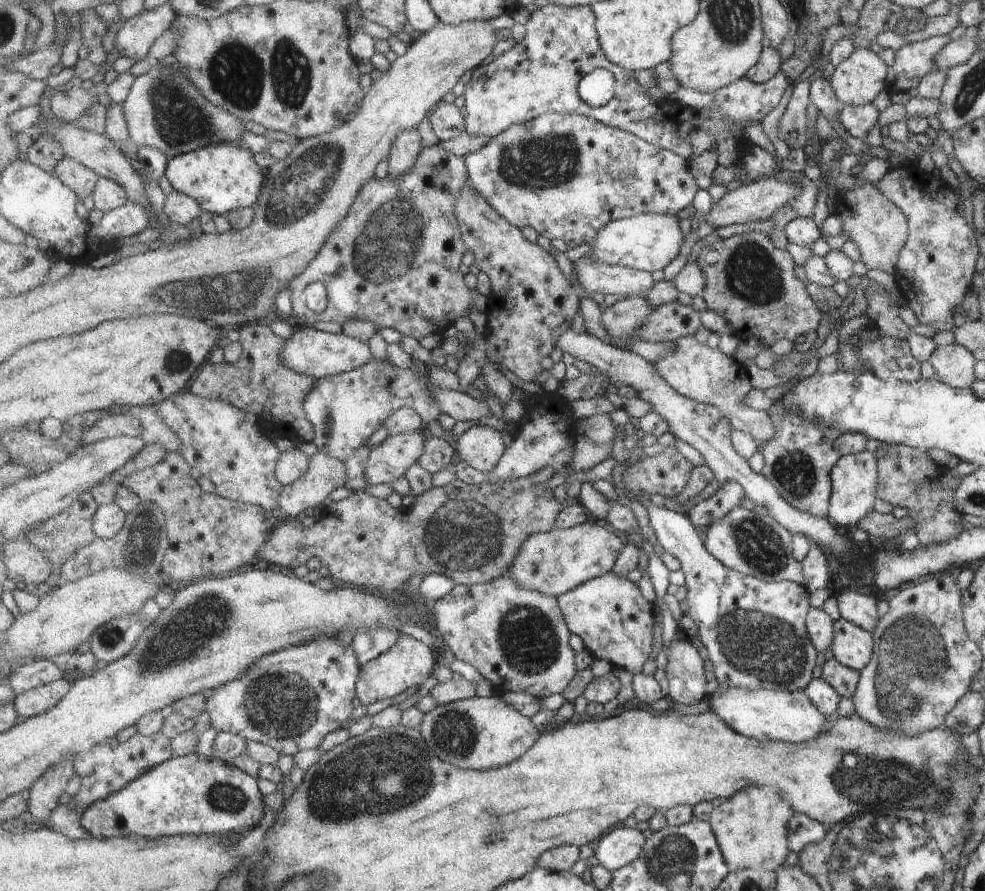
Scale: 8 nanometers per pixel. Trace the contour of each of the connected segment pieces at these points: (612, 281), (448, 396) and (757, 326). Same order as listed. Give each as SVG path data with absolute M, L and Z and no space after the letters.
M583 255L573 263L579 283L587 294L637 295L655 287L651 273L621 265L607 265L591 255Z
M437 386L432 387L432 392L442 412L450 415L455 421L479 422L491 414L487 402L473 399L467 394Z
M752 231L717 240L704 246L695 261L705 273L705 290L701 297L705 301L706 310L712 310L721 316L725 323L733 328L732 332L739 341L753 337L770 347L776 340L785 338L794 344L797 336L809 330L816 330L821 312L805 292L807 283L798 280L793 274L795 264L791 255L778 249L765 233Z

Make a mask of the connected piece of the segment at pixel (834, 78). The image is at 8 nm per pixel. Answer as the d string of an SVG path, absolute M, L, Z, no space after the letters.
M855 49L833 70L829 78L832 93L840 104L871 103L884 90L887 66L870 49Z

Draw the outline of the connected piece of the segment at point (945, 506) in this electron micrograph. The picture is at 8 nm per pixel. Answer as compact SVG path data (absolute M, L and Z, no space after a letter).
M903 445L879 446L873 452L876 462L876 498L892 507L905 508L910 523L915 522L913 533L920 544L941 544L956 538L963 528L961 515L952 505L951 495L959 486L962 476L933 463L925 451Z

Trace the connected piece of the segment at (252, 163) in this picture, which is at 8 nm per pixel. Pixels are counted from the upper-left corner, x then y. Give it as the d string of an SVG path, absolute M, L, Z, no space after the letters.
M221 143L173 157L169 161L166 178L173 190L200 202L204 211L225 216L231 211L255 207L264 187L265 174L249 148Z

